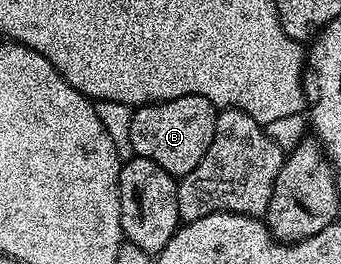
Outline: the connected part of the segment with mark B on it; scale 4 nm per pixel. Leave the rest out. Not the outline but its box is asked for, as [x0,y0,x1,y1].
[131,94,218,180]

